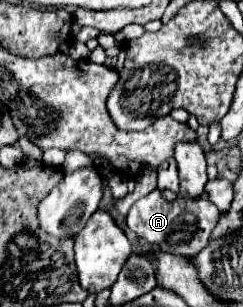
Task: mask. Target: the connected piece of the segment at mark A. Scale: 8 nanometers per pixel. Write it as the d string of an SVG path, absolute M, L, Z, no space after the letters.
M155 189L153 193L141 197L131 211L127 213L127 227L141 239L151 245L157 245L161 251L171 255L193 257L209 243L209 235L219 221L219 209L209 203L207 199L185 199L185 207L181 209L181 199L169 203L161 197L161 191Z

